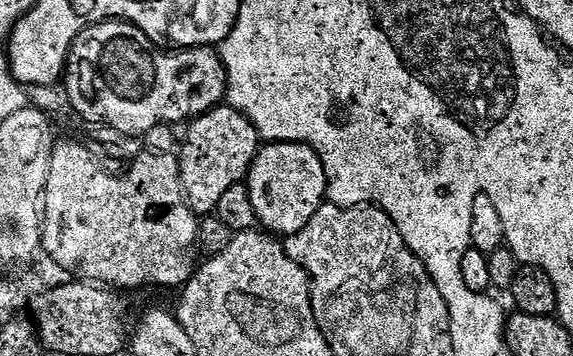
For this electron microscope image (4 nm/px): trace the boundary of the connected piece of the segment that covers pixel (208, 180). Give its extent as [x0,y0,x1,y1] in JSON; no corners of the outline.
[178,105,260,217]

